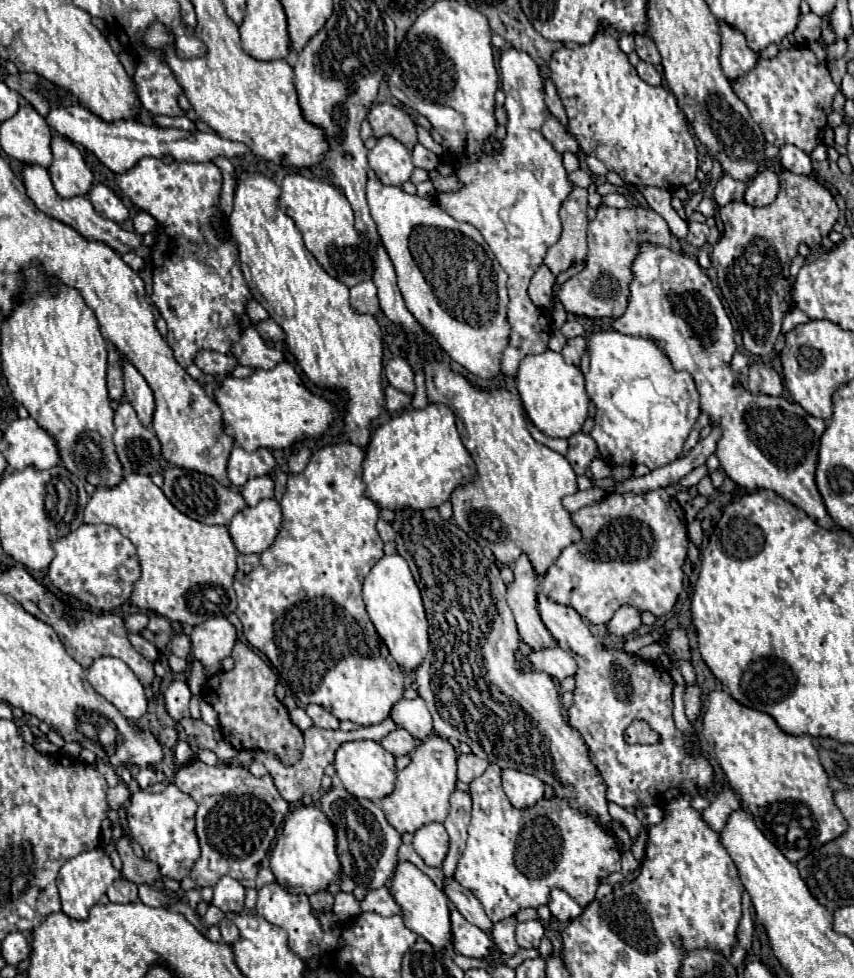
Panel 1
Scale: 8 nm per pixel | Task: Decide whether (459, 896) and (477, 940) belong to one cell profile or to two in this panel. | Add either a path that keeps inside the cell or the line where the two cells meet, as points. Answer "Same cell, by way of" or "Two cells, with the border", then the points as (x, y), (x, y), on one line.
Two cells, with the border (450, 906), (456, 907), (456, 910), (470, 924), (475, 924), (480, 930), (489, 933)

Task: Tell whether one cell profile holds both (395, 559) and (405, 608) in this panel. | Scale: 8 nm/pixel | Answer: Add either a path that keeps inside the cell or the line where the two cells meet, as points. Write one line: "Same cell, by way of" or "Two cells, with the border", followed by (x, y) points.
Same cell, by way of (394, 584)

